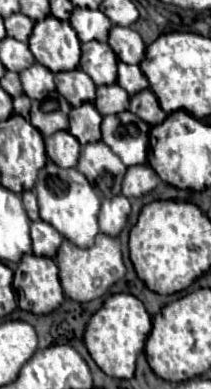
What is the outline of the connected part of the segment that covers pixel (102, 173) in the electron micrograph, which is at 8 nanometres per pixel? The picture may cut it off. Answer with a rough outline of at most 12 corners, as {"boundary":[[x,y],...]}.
{"boundary":[[103,141],[81,149],[81,171],[103,197],[121,193],[127,167]]}

